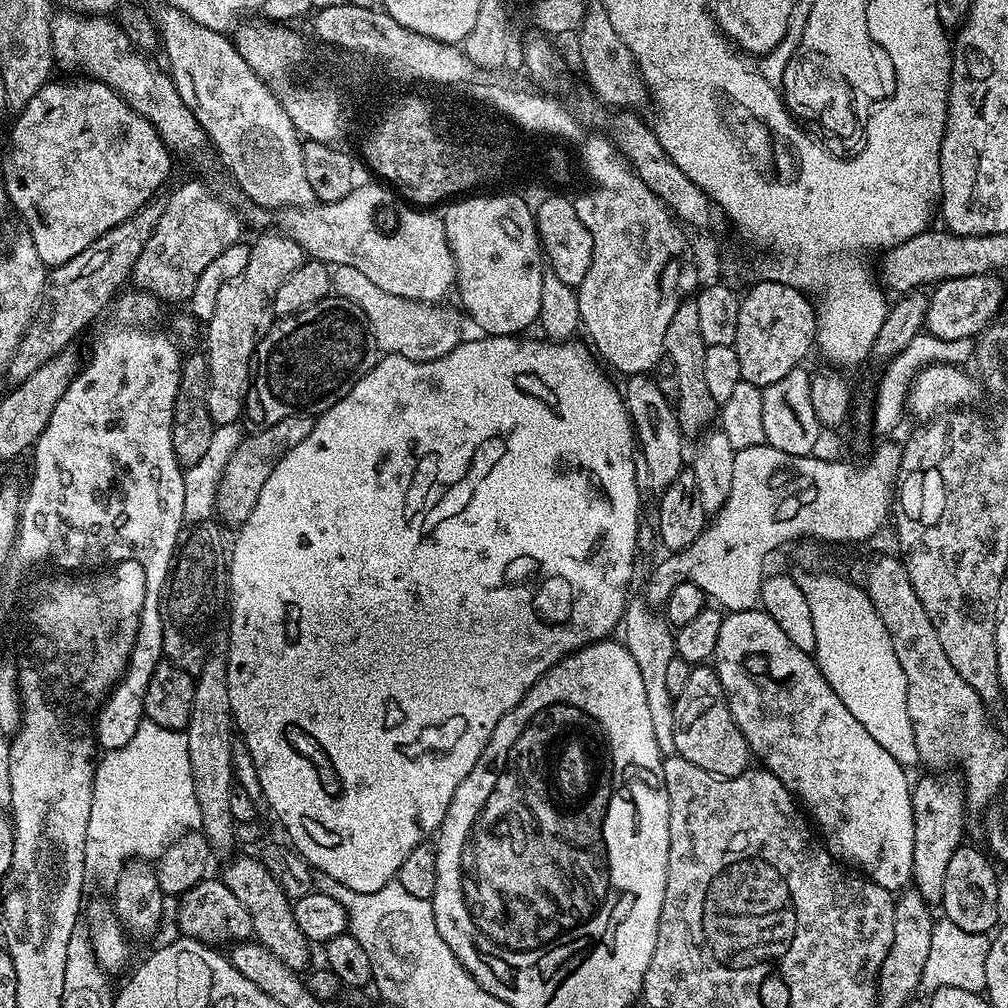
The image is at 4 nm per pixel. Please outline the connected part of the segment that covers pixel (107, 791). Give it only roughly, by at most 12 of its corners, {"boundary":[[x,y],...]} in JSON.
{"boundary":[[184,732],[96,766],[84,867],[112,882],[199,829]]}

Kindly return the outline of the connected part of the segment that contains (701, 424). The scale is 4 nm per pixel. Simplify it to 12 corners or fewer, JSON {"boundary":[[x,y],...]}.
{"boundary":[[681,303],[666,326],[676,367],[674,407],[685,437],[717,419],[706,383],[698,306]]}

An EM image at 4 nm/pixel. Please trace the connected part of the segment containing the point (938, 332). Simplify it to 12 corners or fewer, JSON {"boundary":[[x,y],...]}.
{"boundary":[[999,275],[939,281],[924,316],[942,342],[979,337],[1000,308]]}

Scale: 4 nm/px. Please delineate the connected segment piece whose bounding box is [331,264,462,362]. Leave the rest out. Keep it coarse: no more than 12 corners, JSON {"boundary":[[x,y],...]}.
{"boundary":[[331,269],[381,353],[430,362],[461,344],[459,311]]}

